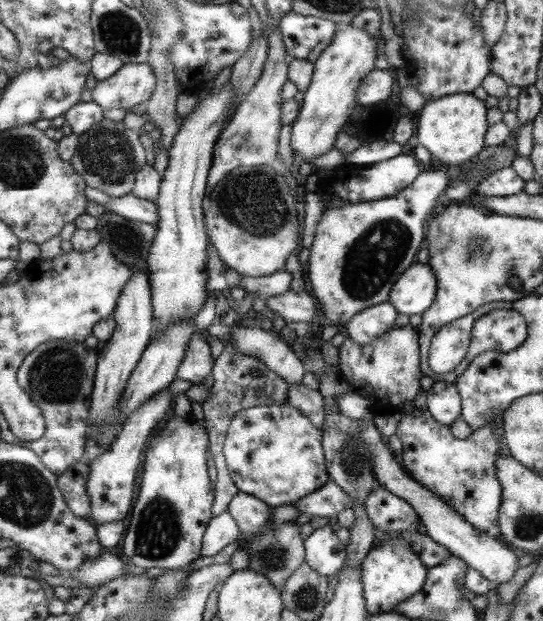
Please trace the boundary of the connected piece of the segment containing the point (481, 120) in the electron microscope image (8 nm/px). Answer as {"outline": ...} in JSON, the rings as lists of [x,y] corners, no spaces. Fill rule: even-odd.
{"outline":[[[473,93],[454,94],[427,102],[422,108],[415,144],[426,147],[436,165],[455,168],[484,149],[484,133],[488,131],[484,101],[476,99]]]}

